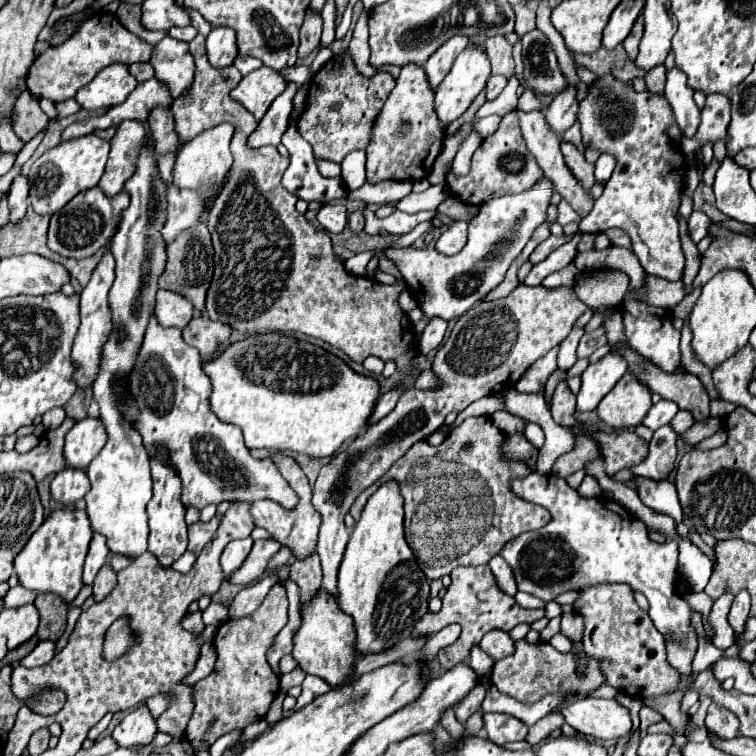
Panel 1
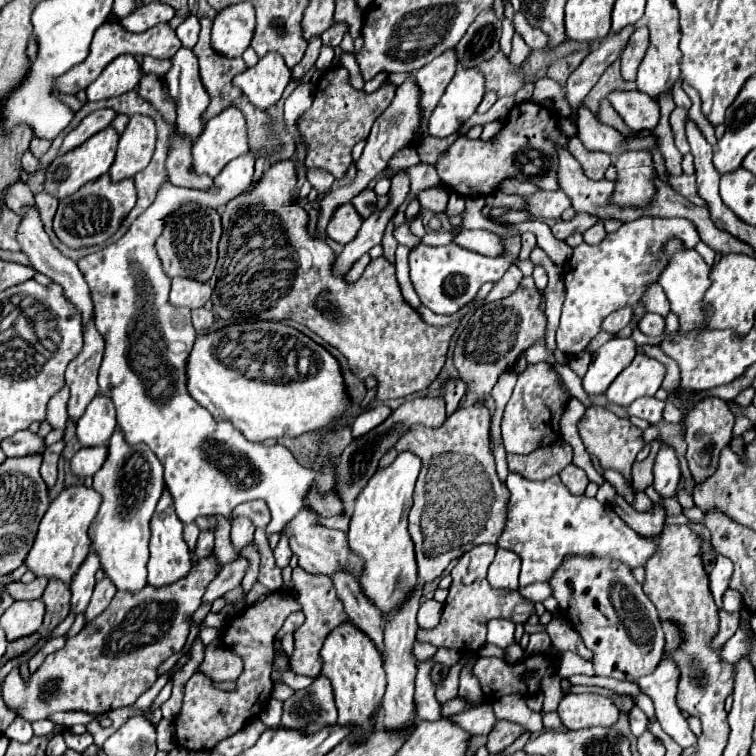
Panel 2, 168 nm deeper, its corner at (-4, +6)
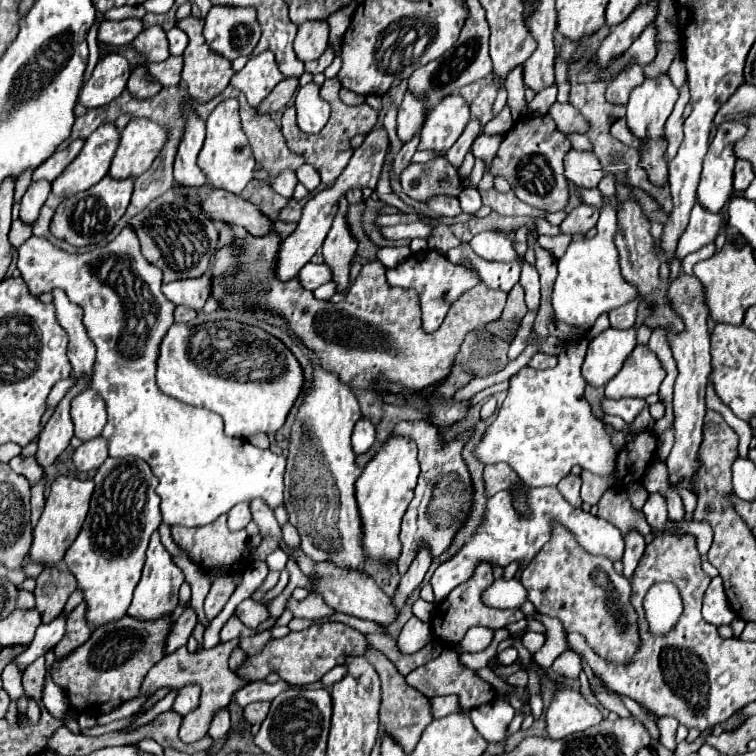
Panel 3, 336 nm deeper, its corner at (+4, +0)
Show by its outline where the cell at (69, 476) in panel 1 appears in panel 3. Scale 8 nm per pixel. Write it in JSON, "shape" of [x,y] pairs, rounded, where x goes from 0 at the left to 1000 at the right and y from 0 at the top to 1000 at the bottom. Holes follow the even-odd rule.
{"shape":[[[138,578],[111,583],[101,597],[98,597],[98,615],[103,623],[119,623],[130,620],[132,612],[143,604],[143,586],[138,586]]]}

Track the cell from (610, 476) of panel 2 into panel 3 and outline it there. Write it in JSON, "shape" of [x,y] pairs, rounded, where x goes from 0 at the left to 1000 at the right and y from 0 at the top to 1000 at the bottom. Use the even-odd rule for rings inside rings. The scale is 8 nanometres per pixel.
{"shape":[[[775,446],[746,454],[733,488],[714,491],[693,485],[675,501],[672,525],[627,594],[635,612],[672,612],[698,644],[738,642],[759,615],[767,615],[786,628],[807,628],[812,623],[815,594],[810,591],[799,562],[783,549],[780,536],[772,528],[775,504],[767,485],[778,456]]]}

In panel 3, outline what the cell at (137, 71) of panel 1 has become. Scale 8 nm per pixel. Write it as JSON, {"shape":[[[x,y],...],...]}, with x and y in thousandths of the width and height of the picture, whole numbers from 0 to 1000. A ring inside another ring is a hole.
{"shape":[[[222,75],[214,83],[198,83],[198,99],[212,107],[217,115],[225,112],[238,112],[238,97],[243,89],[243,78],[241,75]]]}

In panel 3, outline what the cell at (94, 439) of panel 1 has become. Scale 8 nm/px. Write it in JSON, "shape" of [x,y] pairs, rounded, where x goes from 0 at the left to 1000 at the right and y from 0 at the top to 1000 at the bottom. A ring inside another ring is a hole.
{"shape":[[[122,512],[101,522],[93,533],[93,552],[98,560],[98,575],[108,583],[124,581],[135,573],[140,560],[140,536]]]}

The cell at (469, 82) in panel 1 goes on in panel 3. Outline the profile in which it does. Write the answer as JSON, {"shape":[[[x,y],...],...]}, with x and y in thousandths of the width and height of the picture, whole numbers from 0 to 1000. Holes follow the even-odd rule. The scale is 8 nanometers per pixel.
{"shape":[[[601,123],[587,128],[563,155],[558,168],[558,184],[553,197],[556,200],[574,200],[577,205],[587,208],[598,189],[611,179],[614,168],[622,160],[622,144],[616,134]]]}

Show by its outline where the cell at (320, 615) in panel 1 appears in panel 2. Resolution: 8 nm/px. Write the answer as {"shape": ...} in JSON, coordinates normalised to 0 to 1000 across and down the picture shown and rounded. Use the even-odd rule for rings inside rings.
{"shape":[[[455,821],[455,827],[447,827],[444,832],[439,832],[439,837],[434,837],[429,856],[423,861],[423,872],[426,872],[426,893],[431,893],[442,909],[447,956],[471,959],[474,964],[463,972],[463,980],[471,980],[474,975],[481,975],[497,956],[492,943],[503,933],[511,911],[505,866],[500,856],[492,851],[492,845],[481,840],[481,835],[471,832],[463,821]]]}

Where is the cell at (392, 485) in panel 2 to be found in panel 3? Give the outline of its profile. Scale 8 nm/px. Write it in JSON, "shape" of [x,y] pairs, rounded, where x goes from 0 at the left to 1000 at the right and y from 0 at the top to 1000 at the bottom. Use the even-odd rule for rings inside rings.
{"shape":[[[516,578],[487,610],[476,634],[471,636],[471,663],[481,694],[479,721],[484,734],[489,734],[497,742],[524,742],[532,729],[526,705],[529,705],[529,689],[548,657],[550,634],[556,626],[550,602],[553,591],[545,581]]]}

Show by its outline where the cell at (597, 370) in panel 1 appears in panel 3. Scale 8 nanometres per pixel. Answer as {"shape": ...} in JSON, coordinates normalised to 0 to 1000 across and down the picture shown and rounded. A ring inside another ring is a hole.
{"shape":[[[802,435],[786,446],[778,456],[775,475],[770,483],[770,496],[778,509],[802,509],[823,485],[825,475],[841,459],[841,435]]]}

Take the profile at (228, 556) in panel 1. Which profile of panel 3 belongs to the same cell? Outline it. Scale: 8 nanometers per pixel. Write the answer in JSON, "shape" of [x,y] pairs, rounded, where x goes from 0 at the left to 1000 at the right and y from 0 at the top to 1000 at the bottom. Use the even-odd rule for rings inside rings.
{"shape":[[[315,665],[312,671],[307,671],[307,676],[302,676],[302,697],[310,702],[323,700],[331,692],[331,687],[331,665]]]}

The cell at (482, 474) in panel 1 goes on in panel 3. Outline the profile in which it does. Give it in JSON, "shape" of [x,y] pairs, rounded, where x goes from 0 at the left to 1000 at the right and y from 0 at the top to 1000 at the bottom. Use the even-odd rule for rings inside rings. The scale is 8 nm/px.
{"shape":[[[532,557],[521,565],[519,575],[548,581],[548,586],[553,589],[553,610],[556,610],[550,655],[532,687],[532,702],[529,702],[532,731],[529,739],[524,742],[526,758],[537,758],[558,716],[563,716],[569,721],[571,734],[579,737],[585,729],[593,726],[601,705],[611,697],[611,692],[619,684],[622,663],[624,663],[624,639],[622,639],[619,618],[608,602],[619,575],[608,575],[598,586],[585,586],[579,583],[579,570],[569,565],[569,560],[563,557]]]}

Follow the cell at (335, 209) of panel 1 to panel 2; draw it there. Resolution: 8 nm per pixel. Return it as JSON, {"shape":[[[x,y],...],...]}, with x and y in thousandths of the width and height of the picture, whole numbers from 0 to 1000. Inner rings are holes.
{"shape":[[[455,269],[455,271],[450,271],[444,276],[442,287],[437,290],[437,295],[431,300],[431,308],[442,319],[458,324],[460,319],[466,319],[471,313],[476,298],[479,298],[479,287],[471,282],[468,271],[466,269]]]}

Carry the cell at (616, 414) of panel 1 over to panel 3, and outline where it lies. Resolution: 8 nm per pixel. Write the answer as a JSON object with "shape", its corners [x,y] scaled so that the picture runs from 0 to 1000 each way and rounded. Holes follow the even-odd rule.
{"shape":[[[841,456],[833,472],[825,478],[823,488],[802,507],[802,525],[857,525],[870,520],[873,507],[878,504],[881,491],[854,456]]]}

